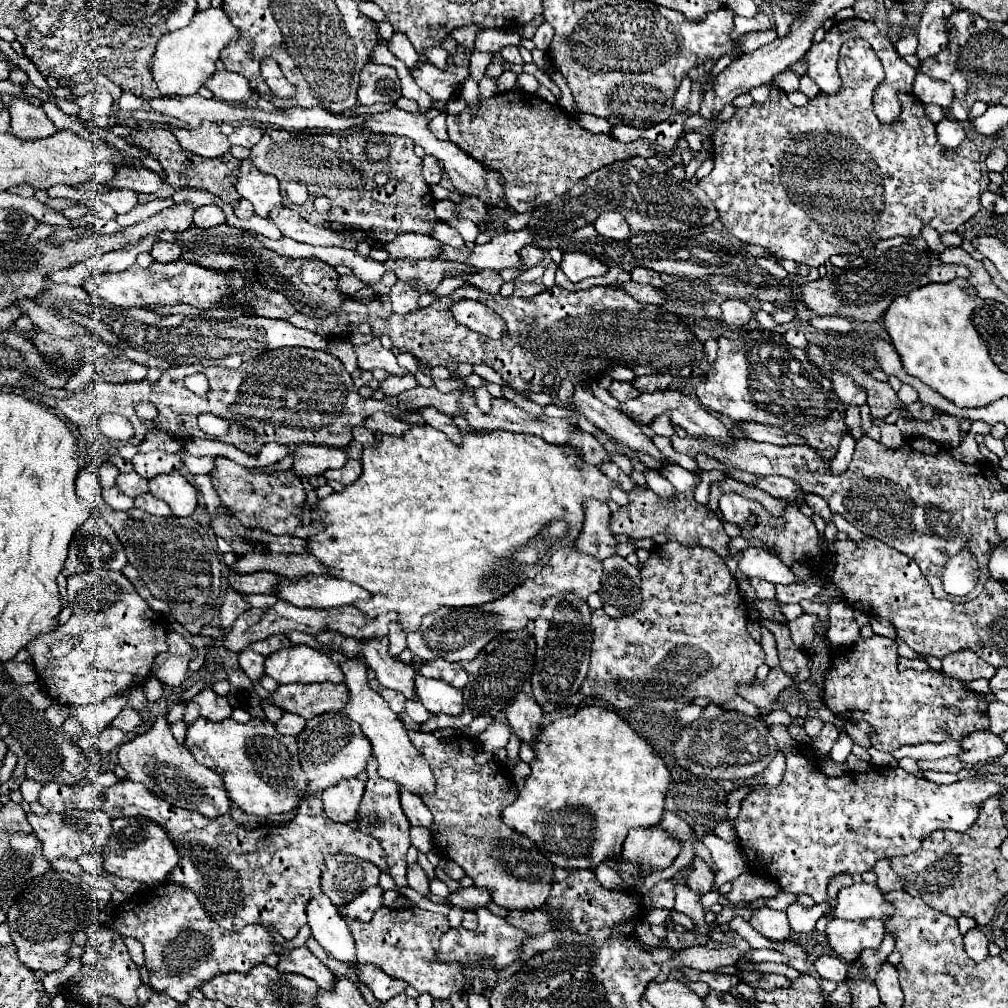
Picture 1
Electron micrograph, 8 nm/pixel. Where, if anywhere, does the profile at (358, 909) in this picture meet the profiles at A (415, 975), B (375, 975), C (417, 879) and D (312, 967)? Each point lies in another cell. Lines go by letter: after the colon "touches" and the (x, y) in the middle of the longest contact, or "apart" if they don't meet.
A: touches (359, 919)
B: apart
C: apart
D: apart

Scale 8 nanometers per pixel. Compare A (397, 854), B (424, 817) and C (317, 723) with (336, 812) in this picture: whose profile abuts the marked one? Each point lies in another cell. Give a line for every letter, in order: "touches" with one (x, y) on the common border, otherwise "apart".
A: touches (361, 801)
B: apart
C: touches (337, 783)

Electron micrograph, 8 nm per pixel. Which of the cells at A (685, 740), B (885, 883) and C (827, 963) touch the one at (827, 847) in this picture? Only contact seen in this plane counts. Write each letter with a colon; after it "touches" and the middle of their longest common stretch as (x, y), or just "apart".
A: touches (772, 737)
B: touches (878, 860)
C: apart

